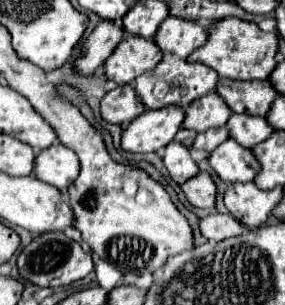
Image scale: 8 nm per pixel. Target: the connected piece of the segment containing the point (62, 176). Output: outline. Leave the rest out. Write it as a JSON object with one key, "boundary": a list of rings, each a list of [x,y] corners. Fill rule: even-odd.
{"boundary":[[[52,145],[42,149],[36,157],[36,177],[44,183],[58,187],[60,191],[67,191],[68,187],[76,181],[80,173],[80,163],[76,155],[64,145]]]}

